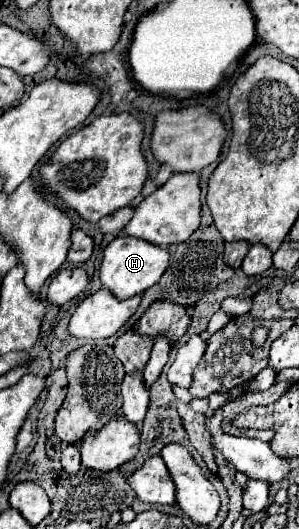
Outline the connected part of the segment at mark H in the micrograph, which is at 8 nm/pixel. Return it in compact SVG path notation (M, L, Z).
M119 235L105 249L99 277L101 277L103 287L111 289L117 299L127 299L133 295L141 295L143 291L153 287L161 279L161 275L165 273L167 265L169 265L169 251L167 249L151 245L151 243L137 239L137 237Z

